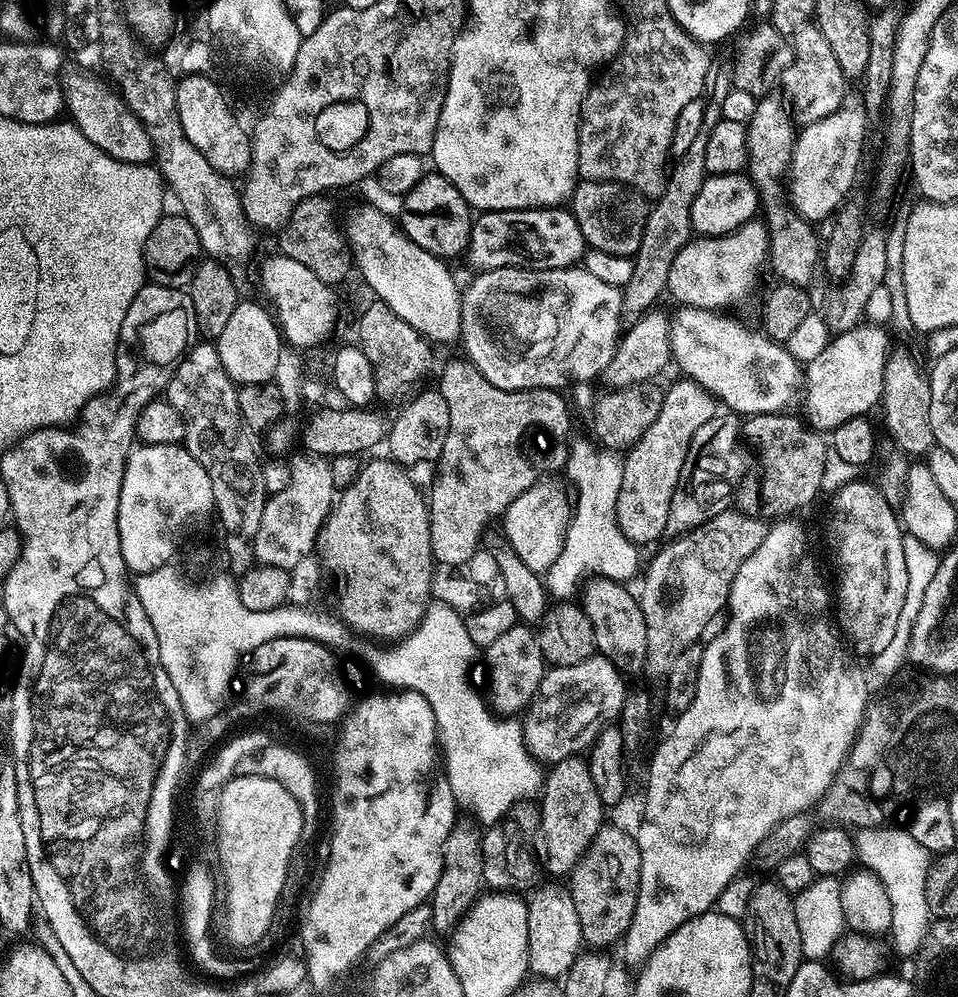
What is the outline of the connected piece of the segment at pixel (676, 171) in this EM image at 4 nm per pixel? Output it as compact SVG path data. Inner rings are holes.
M720 102L709 103L703 118L703 126L694 141L671 165L667 186L661 196L655 199L654 205L648 211L646 229L643 230L642 242L633 259L635 266L630 282L622 289L622 308L630 316L640 316L649 311L668 285L669 270L678 250L692 238L692 208L694 198L701 189L702 182L707 179L705 170L706 141L709 130L722 118Z

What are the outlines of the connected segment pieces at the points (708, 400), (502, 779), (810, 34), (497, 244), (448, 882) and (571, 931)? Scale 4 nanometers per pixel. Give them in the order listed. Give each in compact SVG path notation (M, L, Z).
M680 378L677 384L667 385L662 410L650 430L627 449L622 460L624 477L616 499L616 522L633 544L652 544L665 535L667 511L674 492L681 485L680 475L688 464L688 447L698 426L706 426L706 422L717 415L716 406L718 400L711 392L692 379Z
M429 603L424 609L423 620L403 640L391 645L390 655L384 656L384 660L372 660L371 664L376 664L376 668L371 675L389 689L417 692L426 698L426 702L430 702L438 729L438 744L442 749L442 763L457 805L466 804L481 825L496 826L509 815L513 805L524 797L531 797L528 796L531 792L541 791L542 768L524 744L521 721L501 718L489 711L485 697L481 693L479 696L475 686L468 681L472 663L478 660L478 647L470 640L464 619L448 604Z
M808 22L797 27L794 39L792 48L796 53L792 56L792 65L784 72L784 86L792 98L790 108L795 123L803 126L818 122L840 108L849 95L850 81L842 74L842 66L838 66L838 58L834 58L834 50L830 50L830 42L826 42L819 26Z
M567 207L519 208L501 212L480 212L472 221L466 254L476 270L507 266L566 268L585 259L586 245L578 222Z
M457 822L452 828L452 833L448 835L448 843L444 846L442 874L430 897L432 924L438 931L444 932L443 934L451 933L459 923L460 917L472 907L485 887L484 837L481 825L471 823Z
M541 883L532 897L527 897L528 905L528 967L540 978L563 978L568 975L570 966L576 961L582 948L578 910L574 910L574 898L567 887Z

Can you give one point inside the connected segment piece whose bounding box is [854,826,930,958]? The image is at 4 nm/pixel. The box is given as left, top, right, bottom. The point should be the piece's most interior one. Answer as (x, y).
(898, 860)

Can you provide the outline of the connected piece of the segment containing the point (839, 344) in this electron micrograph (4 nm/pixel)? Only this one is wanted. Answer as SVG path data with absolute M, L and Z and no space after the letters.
M861 322L855 328L833 335L826 350L807 361L802 376L802 398L807 423L817 430L833 430L848 420L868 414L881 403L883 370L890 353L888 336L881 325Z

